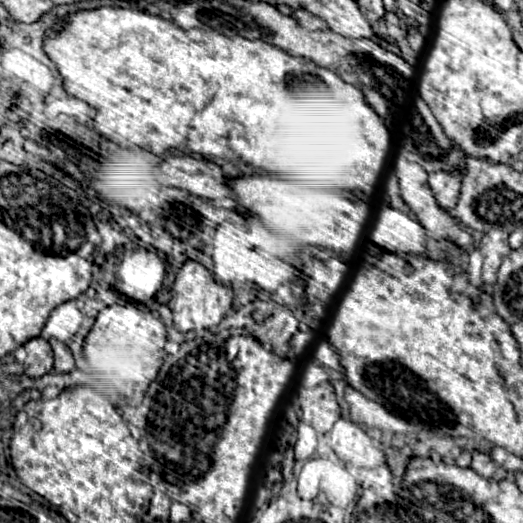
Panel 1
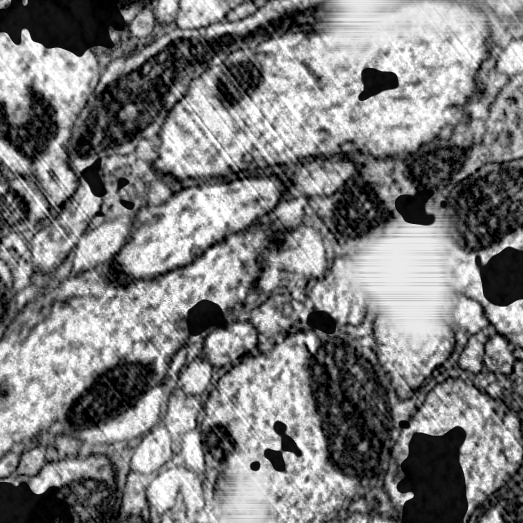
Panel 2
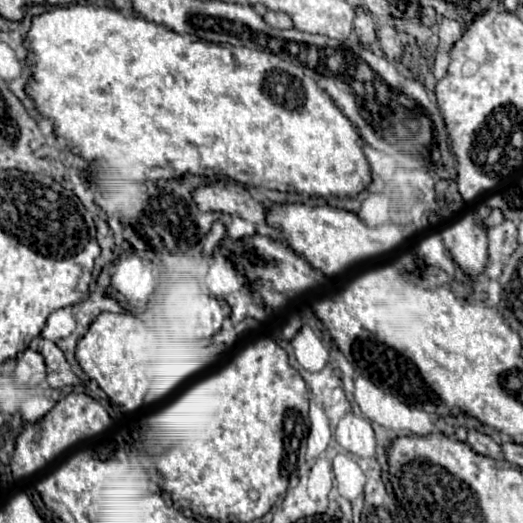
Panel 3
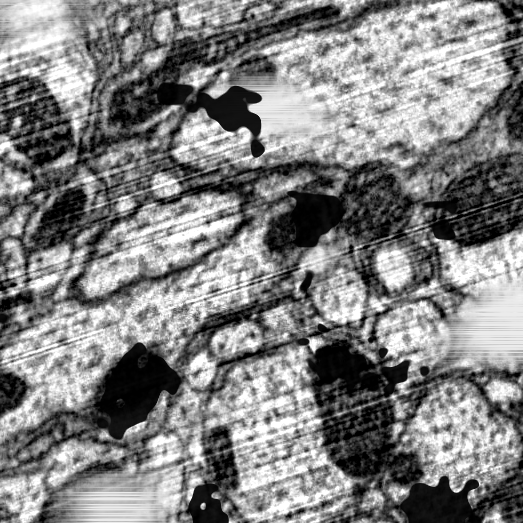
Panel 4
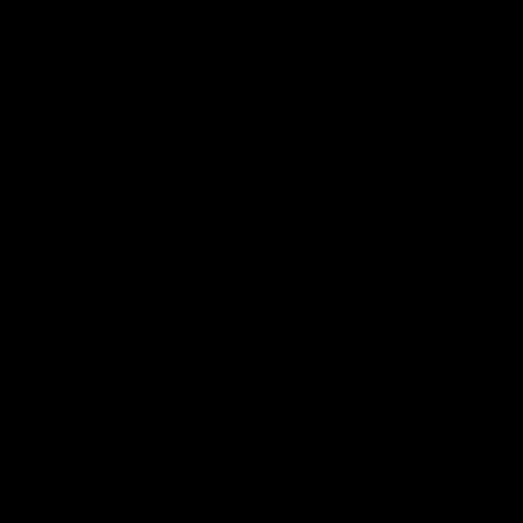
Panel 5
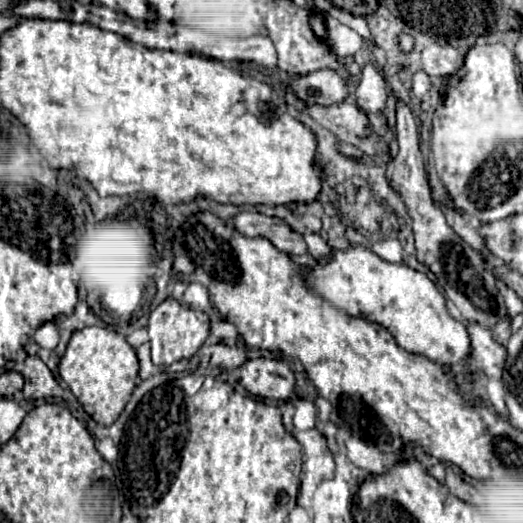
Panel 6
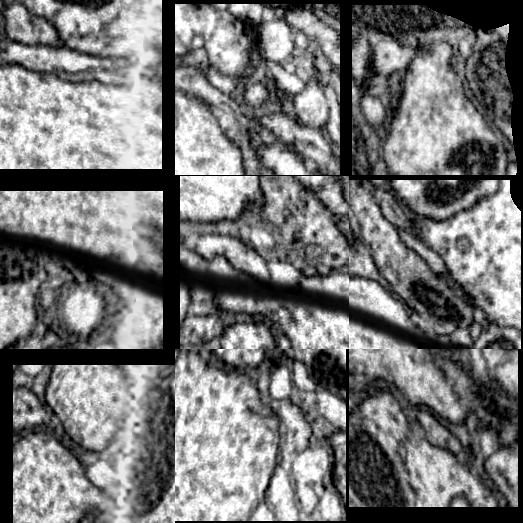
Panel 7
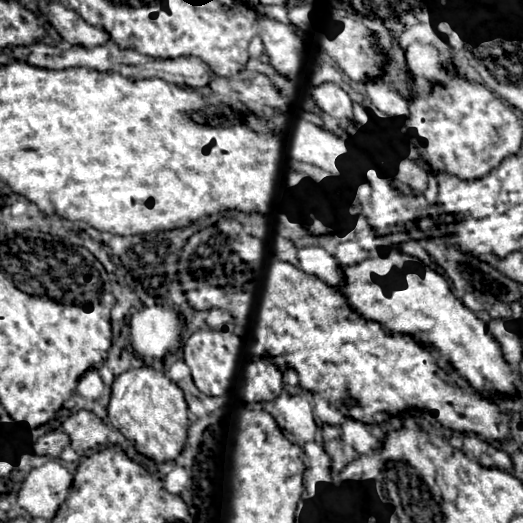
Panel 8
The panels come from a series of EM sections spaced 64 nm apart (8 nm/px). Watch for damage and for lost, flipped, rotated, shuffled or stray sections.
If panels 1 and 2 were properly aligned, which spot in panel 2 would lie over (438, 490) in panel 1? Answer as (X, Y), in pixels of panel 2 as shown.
(75, 493)

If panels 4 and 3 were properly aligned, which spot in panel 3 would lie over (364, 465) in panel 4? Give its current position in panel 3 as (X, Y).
(146, 445)

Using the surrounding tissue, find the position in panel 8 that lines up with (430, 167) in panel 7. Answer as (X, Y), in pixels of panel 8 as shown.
(447, 140)

